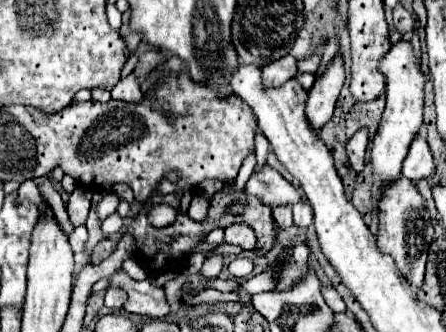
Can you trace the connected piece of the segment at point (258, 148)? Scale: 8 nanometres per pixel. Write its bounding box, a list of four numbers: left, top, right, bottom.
[255,133,269,171]

